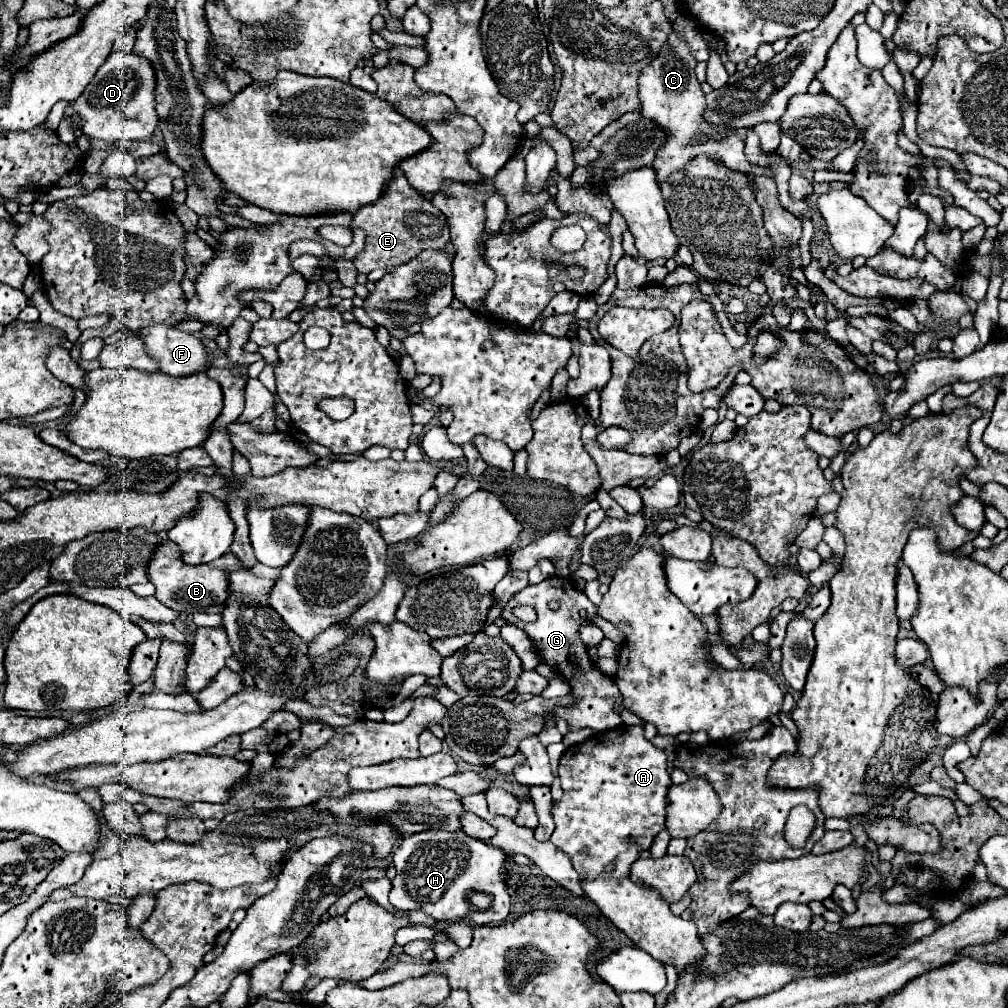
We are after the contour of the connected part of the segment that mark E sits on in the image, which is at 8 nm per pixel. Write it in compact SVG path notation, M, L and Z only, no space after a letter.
M400 168L392 172L382 196L374 204L364 206L354 214L354 222L366 232L366 246L354 260L356 270L362 274L368 274L376 268L390 270L392 266L406 264L412 260L412 256L418 256L424 250L444 250L450 244L446 216L408 184Z

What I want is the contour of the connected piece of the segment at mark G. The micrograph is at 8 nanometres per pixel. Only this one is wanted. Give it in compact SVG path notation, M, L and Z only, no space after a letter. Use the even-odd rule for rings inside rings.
M562 576L546 578L540 584L526 586L504 606L504 612L502 612L502 618L506 620L506 624L512 624L528 634L542 664L552 666L560 676L570 676L570 688L572 688L570 696L574 702L570 704L570 708L556 708L556 716L564 718L568 722L570 730L592 728L594 732L606 732L606 730L614 730L614 728L622 726L622 718L618 712L622 708L620 690L616 688L616 682L610 676L602 674L598 670L598 666L594 662L590 662L588 648L584 646L580 632L578 632L580 626L592 624L592 618L596 618L596 616L598 616L598 608L588 600L588 596L582 590L578 590L570 578L562 578ZM550 600L556 600L560 604L560 610L556 610L556 612L550 610L550 606L548 606ZM518 604L532 606L538 612L538 620L530 622L530 624L516 620L512 616L512 608ZM582 608L588 612L588 618L580 616Z

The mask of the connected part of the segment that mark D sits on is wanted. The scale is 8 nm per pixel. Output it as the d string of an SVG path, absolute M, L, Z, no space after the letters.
M112 52L80 98L72 102L74 112L84 120L82 132L90 138L100 138L112 144L118 140L150 138L158 124L158 114L154 110L154 86L154 70L148 60L136 54Z

